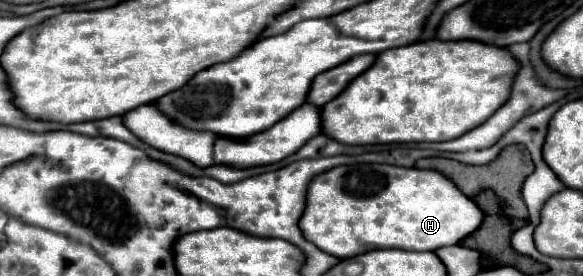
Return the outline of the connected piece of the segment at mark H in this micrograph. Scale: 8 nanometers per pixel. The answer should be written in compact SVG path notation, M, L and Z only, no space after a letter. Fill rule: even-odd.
M356 163L332 167L316 175L306 193L306 207L300 219L302 235L314 243L320 251L334 255L338 259L350 259L372 249L406 249L406 251L436 251L436 247L446 247L462 241L482 223L482 211L462 193L458 187L440 175L438 171L426 169L406 169L396 165L380 163Z

